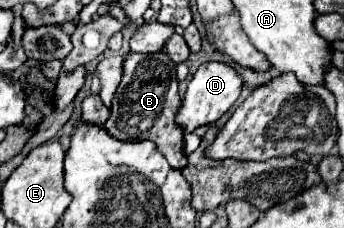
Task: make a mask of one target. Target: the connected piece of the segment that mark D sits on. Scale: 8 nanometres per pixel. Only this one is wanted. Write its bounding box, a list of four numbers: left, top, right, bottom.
[176,62,244,132]

